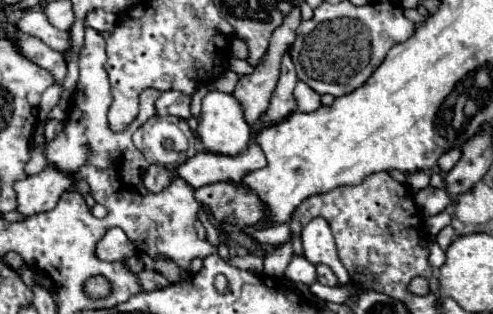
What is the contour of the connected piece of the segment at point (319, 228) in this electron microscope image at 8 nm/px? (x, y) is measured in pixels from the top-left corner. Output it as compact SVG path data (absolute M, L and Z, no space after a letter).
M315 218L303 228L301 240L303 240L305 256L315 258L313 264L327 264L333 270L333 274L337 276L339 286L349 284L349 272L345 270L345 266L337 258L333 234L329 230L329 224L323 218Z

